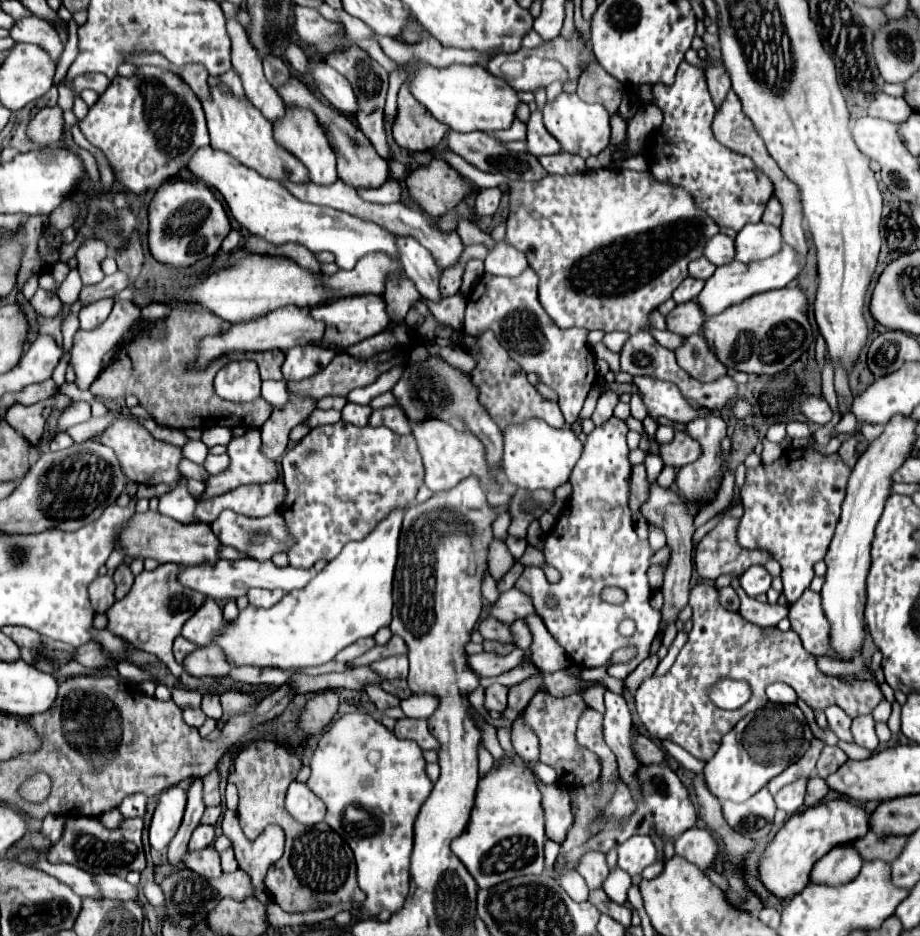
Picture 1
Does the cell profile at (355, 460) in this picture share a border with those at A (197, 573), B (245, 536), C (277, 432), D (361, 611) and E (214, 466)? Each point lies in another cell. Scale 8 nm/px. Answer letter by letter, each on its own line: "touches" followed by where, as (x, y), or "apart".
A: touches (300, 568)
B: touches (287, 530)
C: touches (285, 452)
D: touches (367, 534)
E: apart

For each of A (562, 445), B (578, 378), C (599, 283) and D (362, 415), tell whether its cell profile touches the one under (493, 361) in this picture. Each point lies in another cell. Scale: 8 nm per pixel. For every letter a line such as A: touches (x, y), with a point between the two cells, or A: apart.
A: touches (535, 417)
B: touches (504, 348)
C: apart
D: apart

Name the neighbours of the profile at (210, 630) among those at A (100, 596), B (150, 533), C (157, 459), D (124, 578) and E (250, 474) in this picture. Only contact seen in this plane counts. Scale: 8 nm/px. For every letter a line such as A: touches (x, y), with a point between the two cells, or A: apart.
A: apart
B: apart
C: apart
D: apart
E: apart

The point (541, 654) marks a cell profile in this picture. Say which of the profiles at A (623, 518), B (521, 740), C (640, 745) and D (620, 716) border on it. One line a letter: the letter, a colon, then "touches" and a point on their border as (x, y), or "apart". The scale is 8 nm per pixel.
A: touches (554, 638)
B: apart
C: apart
D: apart

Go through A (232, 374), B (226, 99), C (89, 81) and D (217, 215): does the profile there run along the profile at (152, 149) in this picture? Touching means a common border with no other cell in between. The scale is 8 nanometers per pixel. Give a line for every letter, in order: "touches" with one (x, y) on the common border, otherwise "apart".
A: apart
B: touches (206, 123)
C: touches (106, 88)
D: touches (162, 183)

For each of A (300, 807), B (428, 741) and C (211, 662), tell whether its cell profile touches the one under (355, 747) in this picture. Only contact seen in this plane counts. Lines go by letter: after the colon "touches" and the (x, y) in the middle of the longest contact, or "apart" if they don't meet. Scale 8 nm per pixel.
A: touches (319, 797)
B: touches (408, 739)
C: apart

